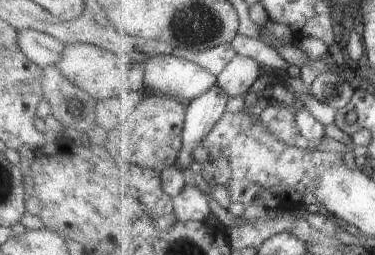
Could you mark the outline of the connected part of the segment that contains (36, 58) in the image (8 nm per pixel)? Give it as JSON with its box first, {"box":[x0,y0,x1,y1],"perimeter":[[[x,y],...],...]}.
{"box":[16,28,67,66],"perimeter":[[[29,28],[17,31],[16,40],[23,55],[38,66],[55,65],[67,45],[56,37]]]}

